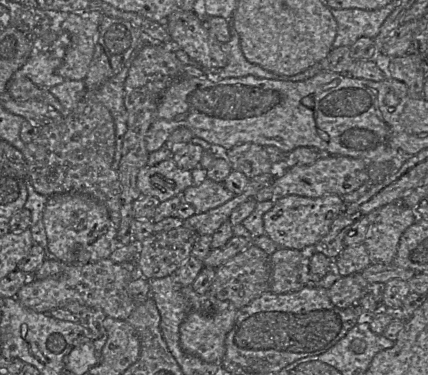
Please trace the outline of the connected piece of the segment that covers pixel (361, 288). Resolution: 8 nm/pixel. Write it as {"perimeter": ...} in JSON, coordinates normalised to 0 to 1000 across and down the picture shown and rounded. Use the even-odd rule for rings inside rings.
{"perimeter":[[[841,728],[787,744],[766,768],[773,805],[790,821],[811,821],[839,813],[839,800],[857,781],[862,755]]]}

